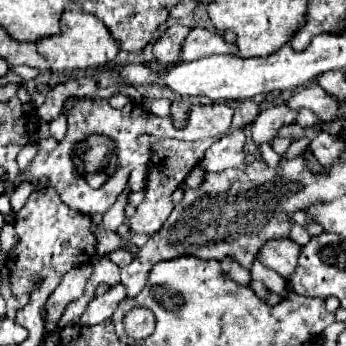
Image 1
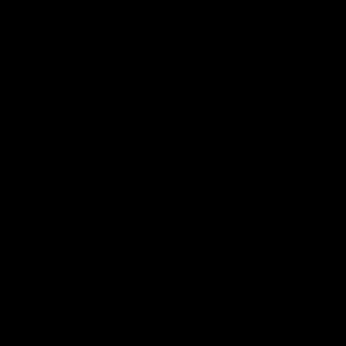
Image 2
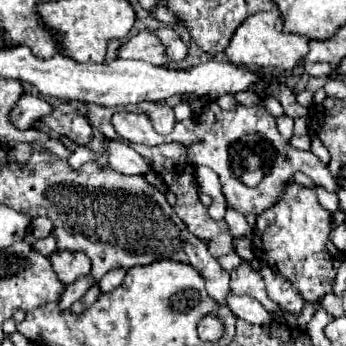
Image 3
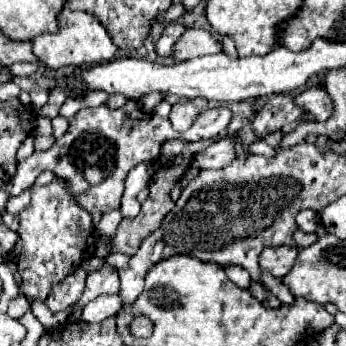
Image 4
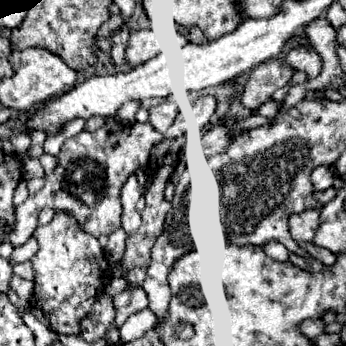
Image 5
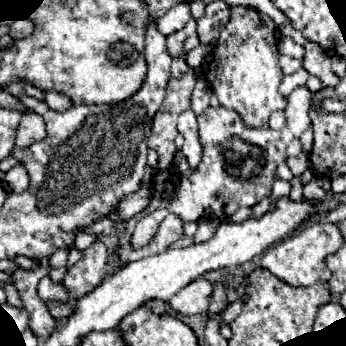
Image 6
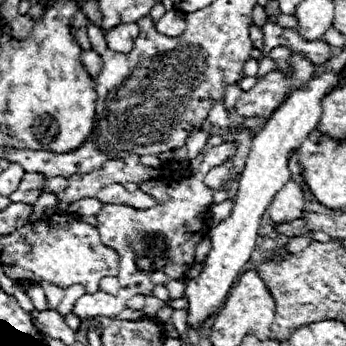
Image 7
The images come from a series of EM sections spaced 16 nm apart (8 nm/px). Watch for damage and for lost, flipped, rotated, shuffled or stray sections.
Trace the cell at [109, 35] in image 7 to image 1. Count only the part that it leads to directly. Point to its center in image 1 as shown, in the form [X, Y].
[281, 256]

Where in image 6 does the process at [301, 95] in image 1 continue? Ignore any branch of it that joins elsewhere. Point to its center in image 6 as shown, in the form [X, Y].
[48, 291]

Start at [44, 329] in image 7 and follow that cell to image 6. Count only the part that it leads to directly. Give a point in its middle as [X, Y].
[316, 61]

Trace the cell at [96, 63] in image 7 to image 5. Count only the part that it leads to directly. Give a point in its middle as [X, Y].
[274, 249]

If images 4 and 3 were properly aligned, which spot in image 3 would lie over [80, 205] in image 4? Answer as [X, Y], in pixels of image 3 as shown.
[266, 206]

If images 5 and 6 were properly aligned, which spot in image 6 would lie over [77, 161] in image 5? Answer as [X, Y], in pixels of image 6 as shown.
[254, 176]

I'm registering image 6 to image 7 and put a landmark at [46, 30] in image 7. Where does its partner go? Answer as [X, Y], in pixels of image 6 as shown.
[24, 53]

